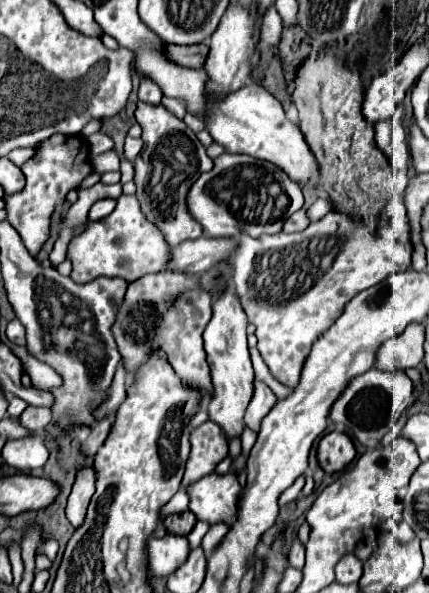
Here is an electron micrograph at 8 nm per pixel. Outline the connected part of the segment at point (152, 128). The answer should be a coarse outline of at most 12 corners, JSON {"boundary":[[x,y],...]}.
{"boundary":[[139,103],[135,195],[171,247],[201,237],[187,193],[213,167],[163,105]]}

